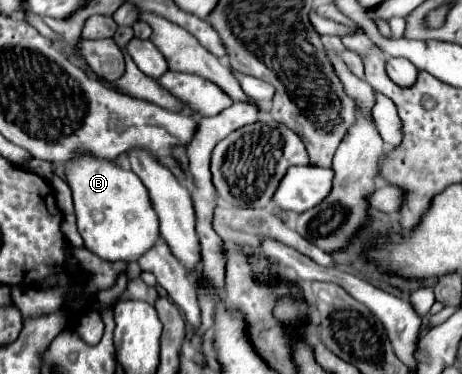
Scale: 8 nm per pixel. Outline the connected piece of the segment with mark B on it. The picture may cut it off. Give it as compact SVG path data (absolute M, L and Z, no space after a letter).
M77 157L65 165L67 183L73 191L77 229L85 247L105 261L137 261L143 251L159 239L159 219L149 203L141 179L113 161L97 157Z

